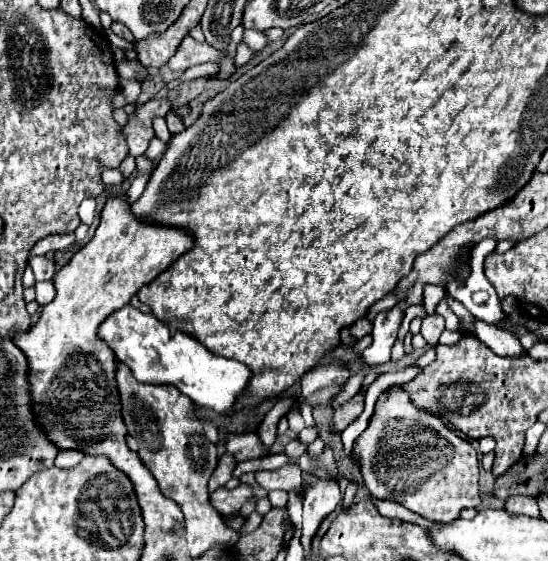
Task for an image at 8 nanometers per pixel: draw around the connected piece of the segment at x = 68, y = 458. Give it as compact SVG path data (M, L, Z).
M59 451L57 459L55 459L55 465L57 467L63 467L63 469L69 469L73 465L77 465L85 455L79 453L79 451Z

